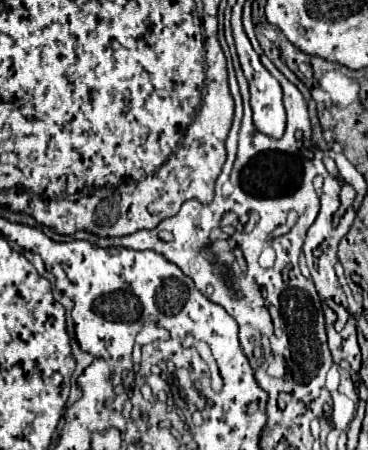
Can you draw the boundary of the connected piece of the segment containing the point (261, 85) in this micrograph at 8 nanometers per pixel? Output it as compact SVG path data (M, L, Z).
M236 4L232 8L232 32L234 32L234 42L236 42L236 50L238 50L238 58L240 58L244 76L250 84L250 104L252 104L252 112L254 112L254 126L258 132L262 132L270 138L282 138L284 126L286 126L286 112L282 106L282 88L280 88L278 80L262 66L260 56L252 50L252 44L242 28L242 6L240 4Z

